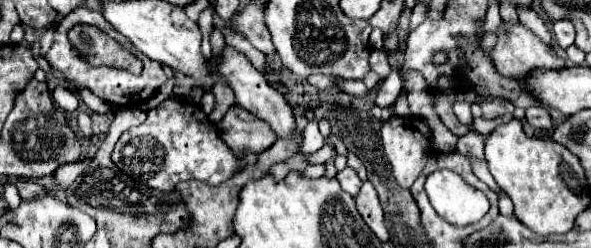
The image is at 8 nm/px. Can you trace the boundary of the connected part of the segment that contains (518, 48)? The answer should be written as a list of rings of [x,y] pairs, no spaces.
[[[500,22],[498,30],[496,30],[496,36],[498,36],[498,42],[496,46],[490,50],[490,56],[492,56],[492,62],[496,66],[496,70],[506,76],[506,78],[520,78],[524,74],[528,74],[534,66],[540,66],[540,68],[552,68],[552,70],[558,70],[558,68],[564,68],[566,66],[566,60],[560,58],[552,46],[544,44],[528,26],[524,26],[522,22],[514,22],[514,24],[508,24],[508,22]]]

